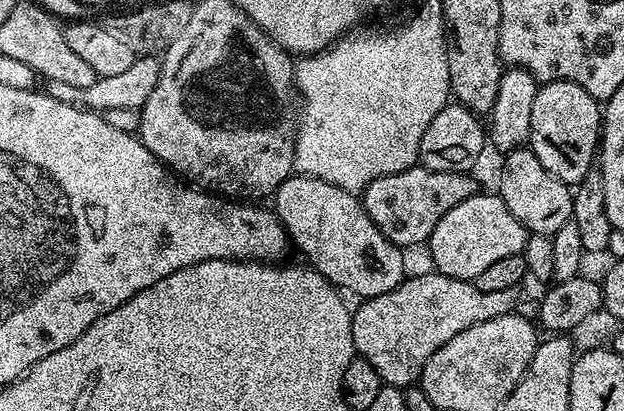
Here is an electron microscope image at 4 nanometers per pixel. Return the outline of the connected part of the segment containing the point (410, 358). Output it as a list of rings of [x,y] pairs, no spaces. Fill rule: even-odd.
[[[411,274],[400,285],[396,285],[396,289],[380,293],[380,297],[362,299],[359,307],[353,308],[350,320],[355,352],[364,361],[368,361],[372,369],[376,369],[385,386],[405,389],[417,384],[421,380],[428,357],[432,357],[432,353],[436,353],[440,345],[448,345],[448,341],[452,341],[456,333],[464,333],[464,329],[472,329],[472,325],[480,325],[480,321],[492,321],[492,317],[511,314],[518,306],[520,295],[515,289],[500,289],[488,293],[485,289],[476,289],[474,282],[468,279],[429,274]]]

